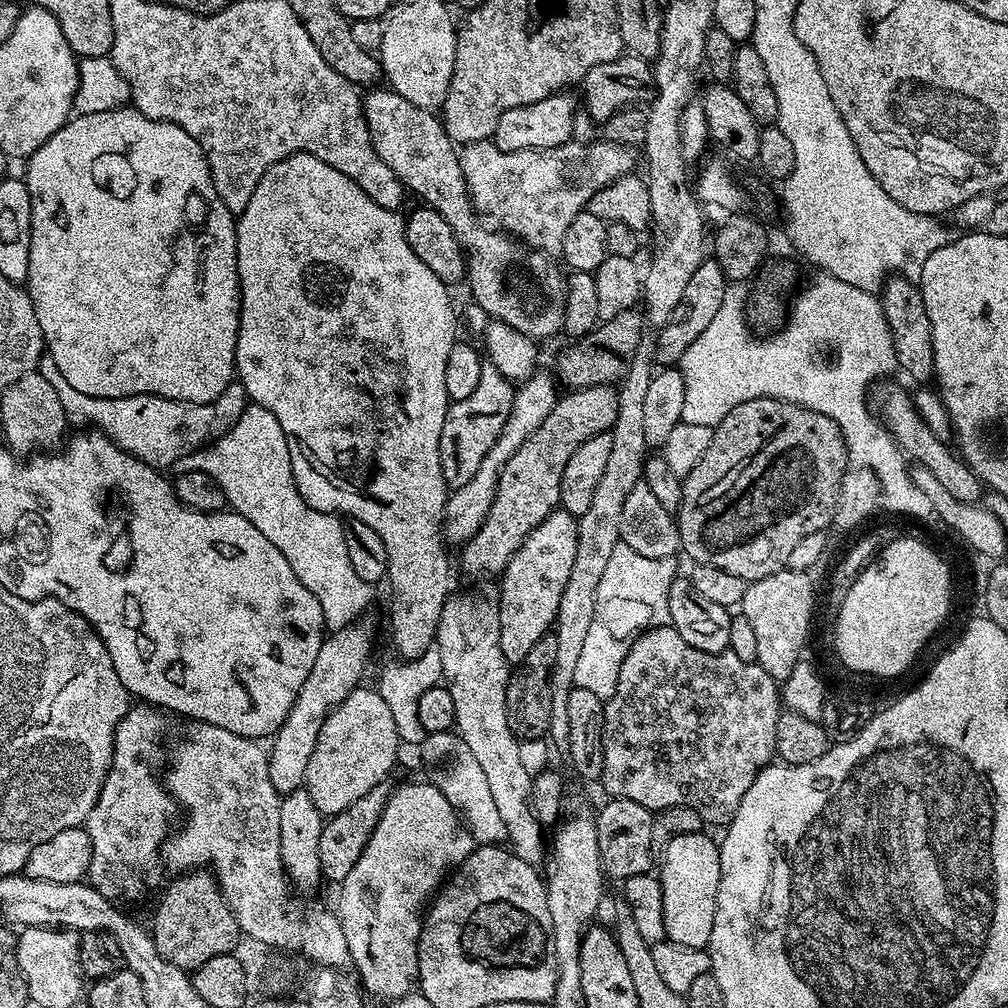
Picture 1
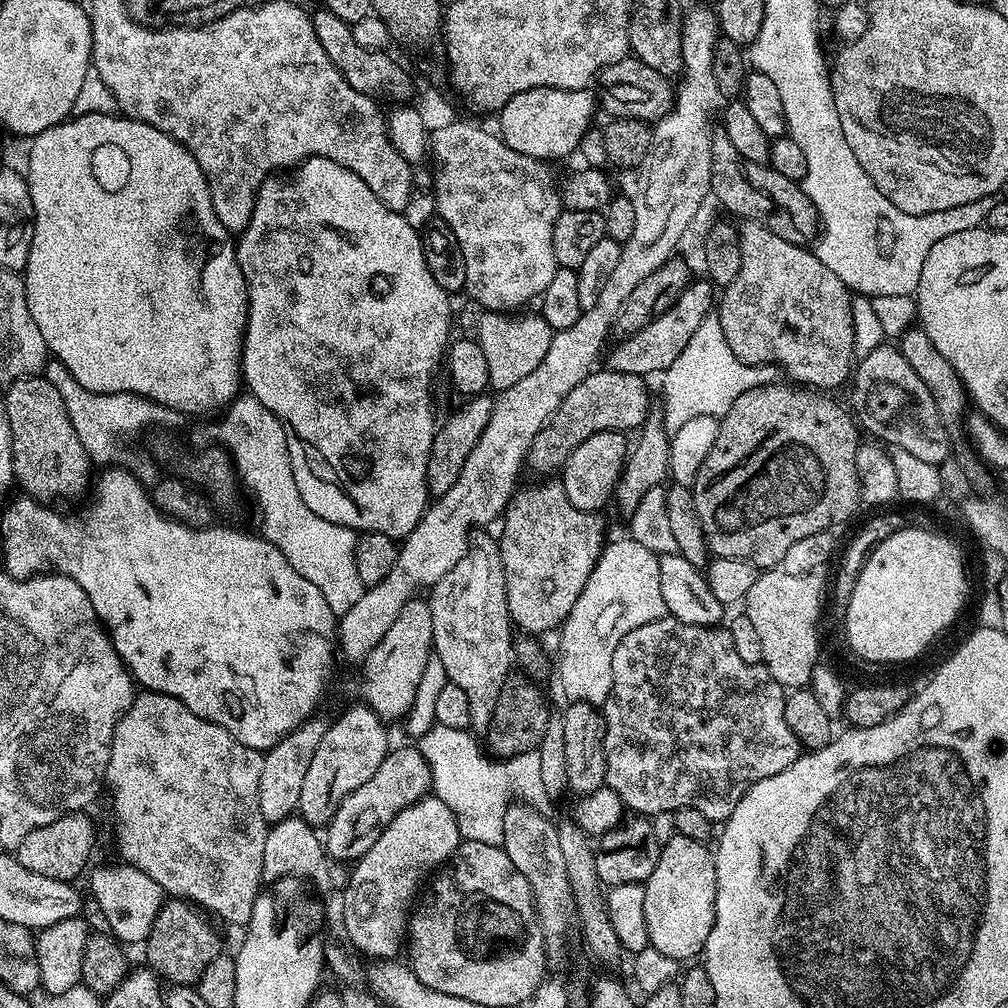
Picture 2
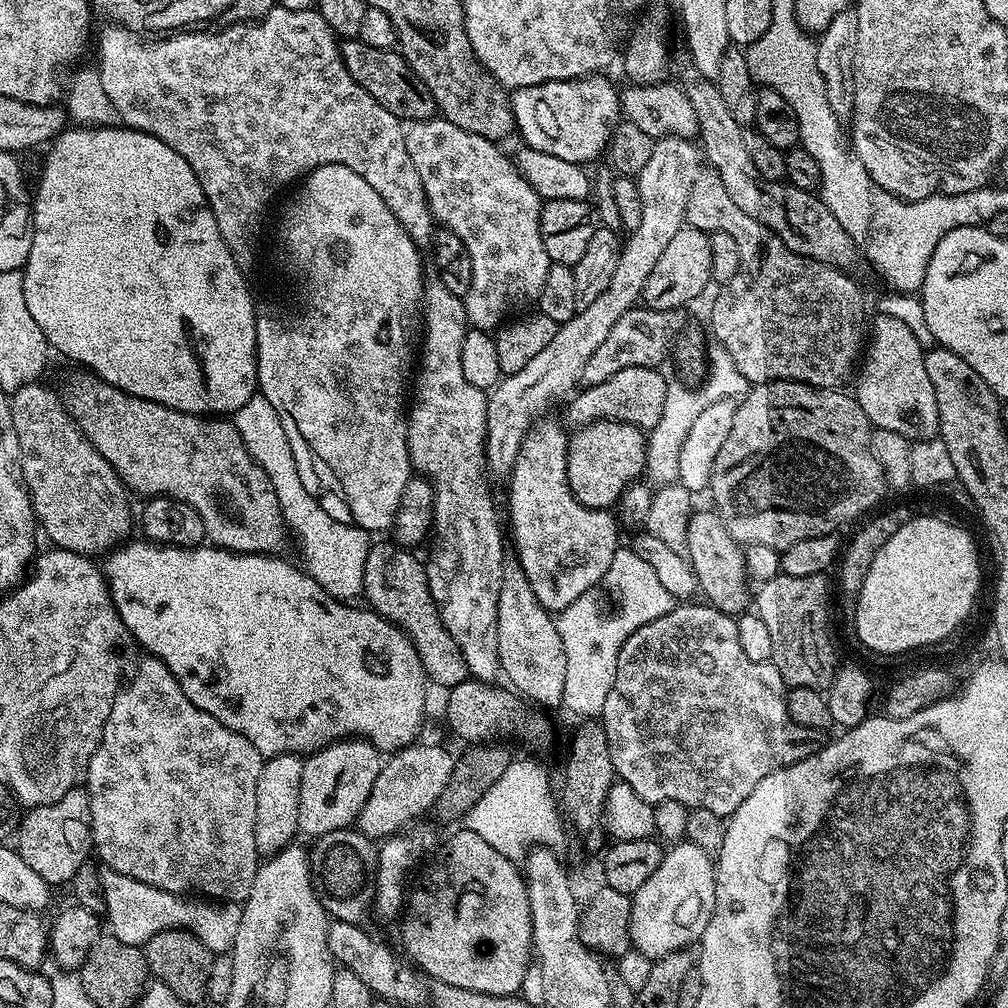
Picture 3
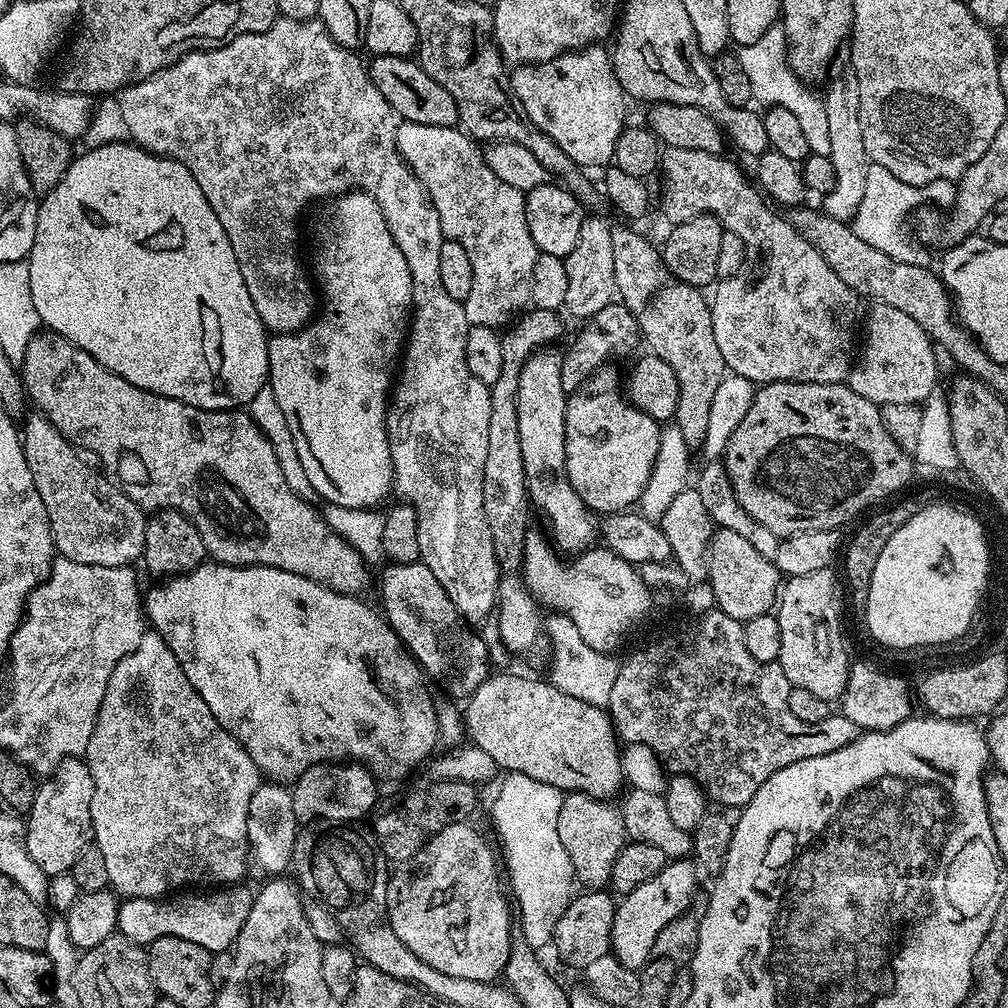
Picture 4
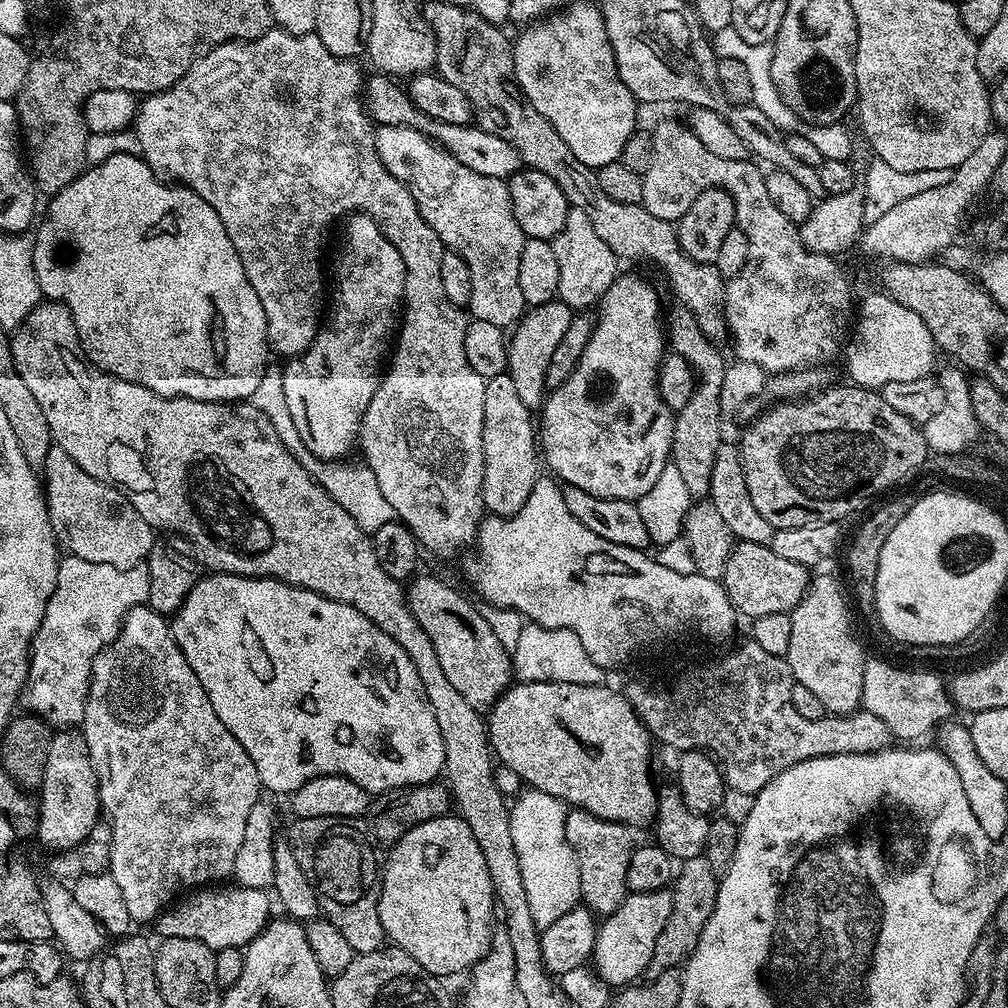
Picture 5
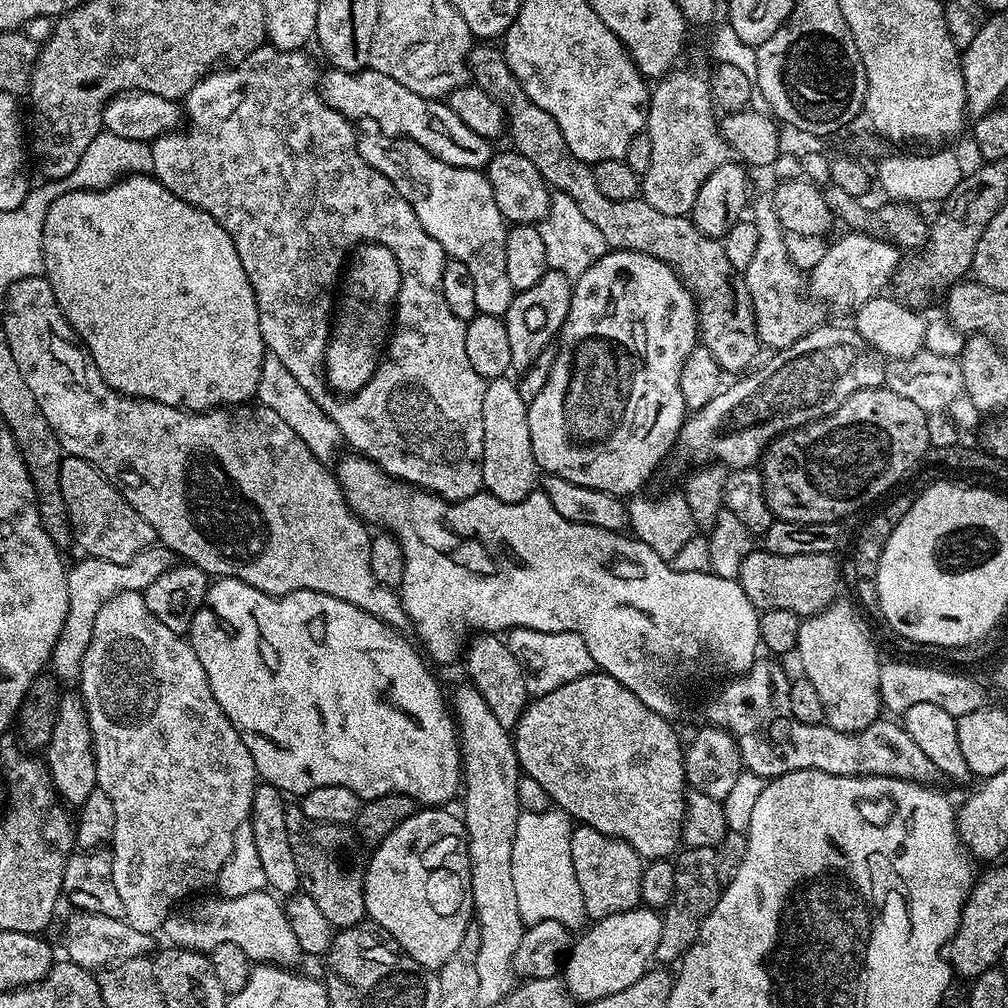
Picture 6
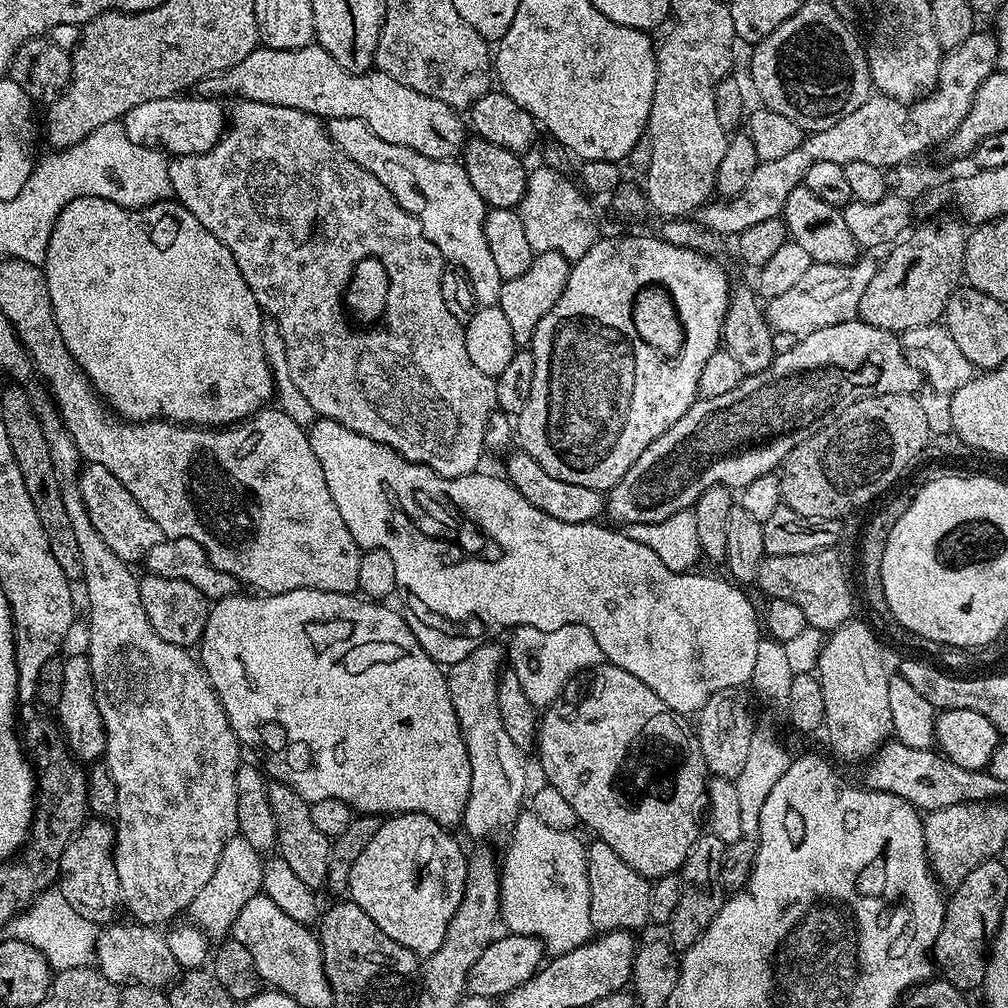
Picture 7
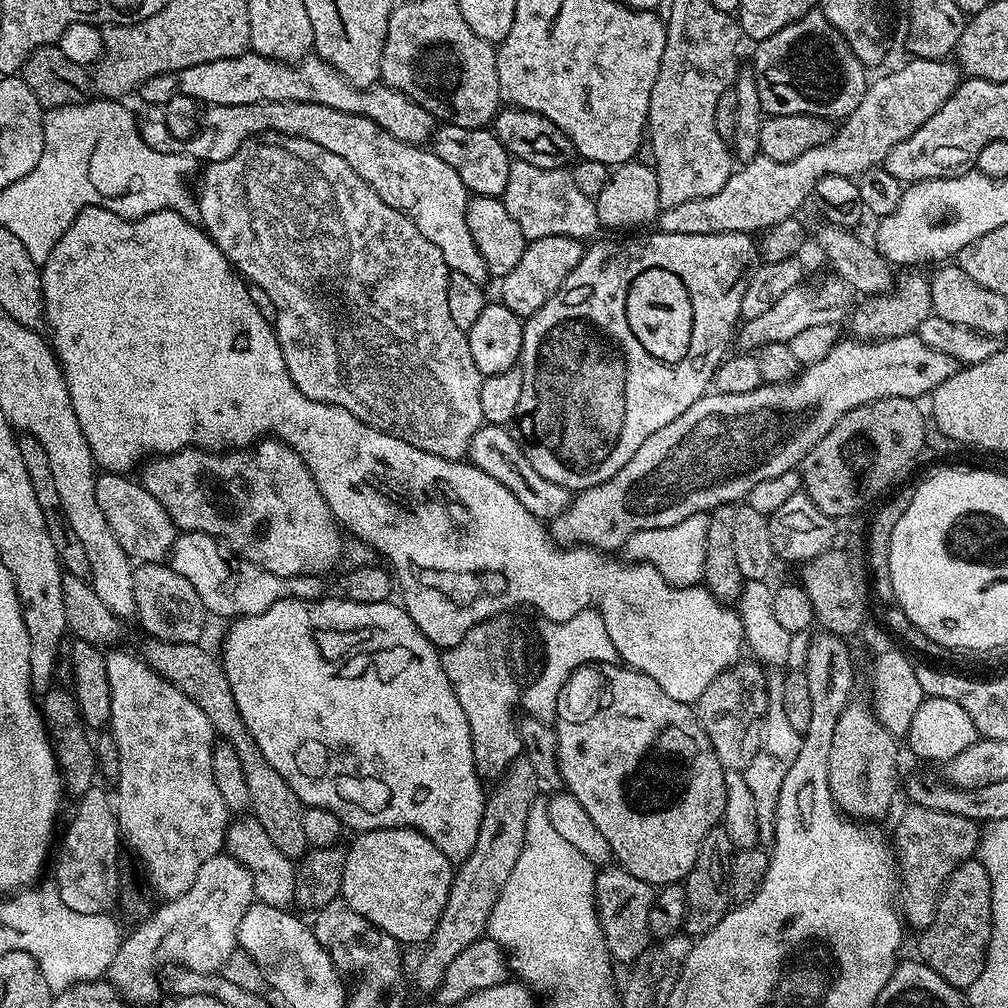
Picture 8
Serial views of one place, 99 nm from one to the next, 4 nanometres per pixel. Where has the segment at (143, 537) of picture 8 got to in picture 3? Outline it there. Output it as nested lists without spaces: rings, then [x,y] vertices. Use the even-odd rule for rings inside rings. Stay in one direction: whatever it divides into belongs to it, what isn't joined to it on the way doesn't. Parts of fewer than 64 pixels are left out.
[[[37,382],[35,384],[27,384],[11,393],[10,403],[12,405],[12,417],[14,418],[14,430],[18,434],[18,450],[22,454],[22,474],[24,481],[28,486],[29,492],[32,494],[32,509],[36,511],[36,518],[39,527],[46,535],[52,539],[51,543],[57,548],[65,548],[71,552],[78,552],[82,556],[89,558],[95,557],[95,552],[107,554],[113,548],[125,543],[129,539],[130,533],[128,531],[134,528],[134,512],[132,516],[132,508],[128,505],[128,496],[130,497],[129,489],[125,488],[124,481],[120,479],[119,474],[115,472],[110,466],[110,462],[106,462],[106,458],[102,458],[102,454],[98,454],[98,450],[93,446],[89,440],[84,437],[84,433],[72,420],[71,414],[68,413],[67,408],[64,407],[64,401],[59,395],[56,396],[50,389],[44,385],[44,382]]]

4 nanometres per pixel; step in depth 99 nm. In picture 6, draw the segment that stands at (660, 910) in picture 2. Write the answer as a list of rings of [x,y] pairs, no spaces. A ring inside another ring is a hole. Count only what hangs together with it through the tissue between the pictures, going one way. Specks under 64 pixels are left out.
[[[643,906],[589,923],[577,940],[575,937],[570,955],[562,965],[562,979],[568,993],[577,1001],[585,1002],[606,998],[634,985],[653,963],[663,925],[657,909]]]

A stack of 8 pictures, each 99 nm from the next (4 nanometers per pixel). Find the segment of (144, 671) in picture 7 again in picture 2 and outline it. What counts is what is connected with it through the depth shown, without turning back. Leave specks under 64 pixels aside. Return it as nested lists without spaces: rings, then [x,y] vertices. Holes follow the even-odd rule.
[[[149,690],[141,691],[116,724],[106,769],[106,788],[107,791],[108,788],[112,791],[112,812],[117,820],[116,844],[120,847],[119,859],[150,874],[150,878],[154,878],[154,882],[158,882],[158,886],[162,886],[162,890],[169,897],[183,898],[209,913],[214,912],[228,924],[247,925],[256,895],[260,893],[260,879],[264,865],[262,854],[266,854],[266,838],[270,827],[268,821],[262,818],[262,806],[258,806],[258,782],[262,778],[263,761],[261,749],[238,742],[238,738],[231,736],[222,726],[194,714],[176,696]]]

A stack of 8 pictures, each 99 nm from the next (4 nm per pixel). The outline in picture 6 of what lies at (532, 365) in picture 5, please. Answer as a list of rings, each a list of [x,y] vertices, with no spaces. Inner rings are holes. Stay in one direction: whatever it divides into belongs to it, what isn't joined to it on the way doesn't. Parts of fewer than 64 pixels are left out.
[[[549,270],[542,274],[542,278],[538,278],[538,282],[534,282],[534,286],[530,286],[530,290],[513,295],[502,317],[510,341],[513,373],[525,372],[536,361],[538,354],[549,351],[550,345],[559,337],[560,327],[566,322],[566,314],[570,310],[572,285],[573,281],[566,274]]]

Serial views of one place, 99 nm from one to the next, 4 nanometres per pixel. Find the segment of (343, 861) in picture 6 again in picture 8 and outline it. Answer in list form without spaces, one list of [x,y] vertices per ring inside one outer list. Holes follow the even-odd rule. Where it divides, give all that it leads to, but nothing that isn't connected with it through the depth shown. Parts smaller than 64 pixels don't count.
[[[144,638],[138,649],[144,663],[152,667],[162,678],[169,680],[186,698],[190,698],[210,718],[217,737],[236,751],[242,762],[242,774],[246,777],[246,786],[250,789],[251,815],[270,834],[270,842],[282,850],[289,860],[296,862],[308,851],[310,845],[302,827],[302,814],[305,805],[300,803],[298,794],[290,790],[286,778],[266,762],[266,754],[258,750],[258,742],[246,730],[246,722],[242,722],[242,714],[238,714],[238,705],[234,703],[234,693],[230,691],[230,682],[224,673],[224,665],[216,660],[200,644],[175,644],[164,640]]]

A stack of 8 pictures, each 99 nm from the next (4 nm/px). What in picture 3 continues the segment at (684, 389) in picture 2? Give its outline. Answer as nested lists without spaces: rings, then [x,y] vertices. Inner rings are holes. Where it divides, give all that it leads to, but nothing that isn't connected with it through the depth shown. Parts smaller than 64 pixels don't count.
[[[712,346],[706,352],[706,375],[703,377],[701,386],[697,392],[692,392],[688,396],[689,412],[684,412],[681,416],[675,416],[672,412],[680,412],[684,408],[684,388],[683,383],[669,383],[666,390],[666,398],[668,399],[667,411],[663,418],[658,422],[658,426],[654,426],[646,436],[646,447],[644,450],[644,469],[643,475],[655,482],[672,482],[678,476],[678,454],[687,435],[690,426],[694,423],[696,412],[702,410],[707,404],[718,402],[719,400],[732,400],[733,398],[743,397],[748,391],[750,385],[746,378],[742,378],[742,374],[738,374],[738,366],[734,366],[734,362],[730,358],[730,354],[726,354],[726,350],[719,346]]]

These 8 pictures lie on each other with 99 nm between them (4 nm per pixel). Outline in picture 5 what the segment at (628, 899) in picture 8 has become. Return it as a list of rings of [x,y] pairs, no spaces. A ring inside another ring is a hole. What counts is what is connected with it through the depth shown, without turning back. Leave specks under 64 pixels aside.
[[[572,808],[566,818],[566,842],[570,842],[570,850],[574,850],[576,861],[578,862],[578,882],[580,883],[580,899],[583,907],[587,908],[589,912],[595,914],[597,917],[603,918],[609,916],[614,910],[618,910],[618,906],[623,902],[625,896],[629,895],[628,887],[626,886],[626,870],[630,870],[630,854],[634,847],[634,841],[631,840],[634,836],[633,829],[629,828],[627,824],[619,824],[618,822],[610,822],[606,818],[598,818],[594,814],[590,814],[581,808]]]

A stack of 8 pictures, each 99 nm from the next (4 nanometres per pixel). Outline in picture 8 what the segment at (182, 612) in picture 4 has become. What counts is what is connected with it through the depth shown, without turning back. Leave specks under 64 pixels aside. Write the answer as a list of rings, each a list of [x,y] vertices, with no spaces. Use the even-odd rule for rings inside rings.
[[[289,598],[279,600],[278,602],[274,602],[274,606],[270,606],[270,610],[266,610],[262,614],[258,614],[257,616],[241,616],[229,623],[232,625],[229,626],[228,633],[224,636],[224,656],[222,655],[222,663],[226,678],[230,682],[230,691],[234,693],[234,703],[238,705],[238,714],[242,714],[242,722],[246,722],[246,730],[250,730],[254,742],[258,742],[258,750],[262,750],[262,754],[266,754],[266,762],[270,762],[270,766],[274,766],[274,770],[278,770],[278,774],[282,774],[282,778],[286,778],[290,790],[294,790],[294,794],[298,794],[301,804],[309,808],[330,810],[339,818],[341,825],[345,829],[353,828],[351,831],[356,834],[378,830],[379,828],[416,828],[423,836],[430,838],[430,842],[434,842],[434,846],[438,846],[438,850],[442,850],[442,854],[446,854],[448,860],[459,862],[466,859],[470,854],[470,850],[474,850],[474,842],[478,842],[478,826],[482,826],[486,788],[479,774],[476,773],[474,750],[470,742],[470,722],[466,722],[466,714],[462,710],[462,705],[458,702],[458,697],[454,694],[450,678],[446,678],[446,670],[442,670],[440,652],[436,645],[430,643],[426,638],[426,634],[422,634],[422,630],[418,630],[414,618],[410,618],[408,609],[399,603],[396,603],[396,605],[388,600],[383,600],[382,602],[359,604],[347,598],[339,598],[340,600],[328,599],[293,600]]]

